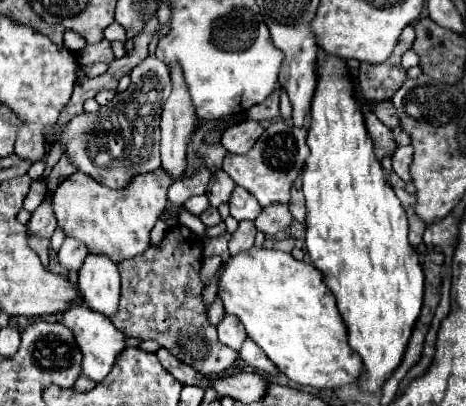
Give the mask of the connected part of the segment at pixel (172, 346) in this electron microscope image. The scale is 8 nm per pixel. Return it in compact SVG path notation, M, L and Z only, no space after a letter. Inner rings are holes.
M173 225L159 245L151 245L141 257L117 265L121 273L121 301L111 321L127 337L153 339L181 363L209 377L231 367L239 355L219 343L217 329L207 321L207 309L201 301L201 263L201 239L187 227Z

